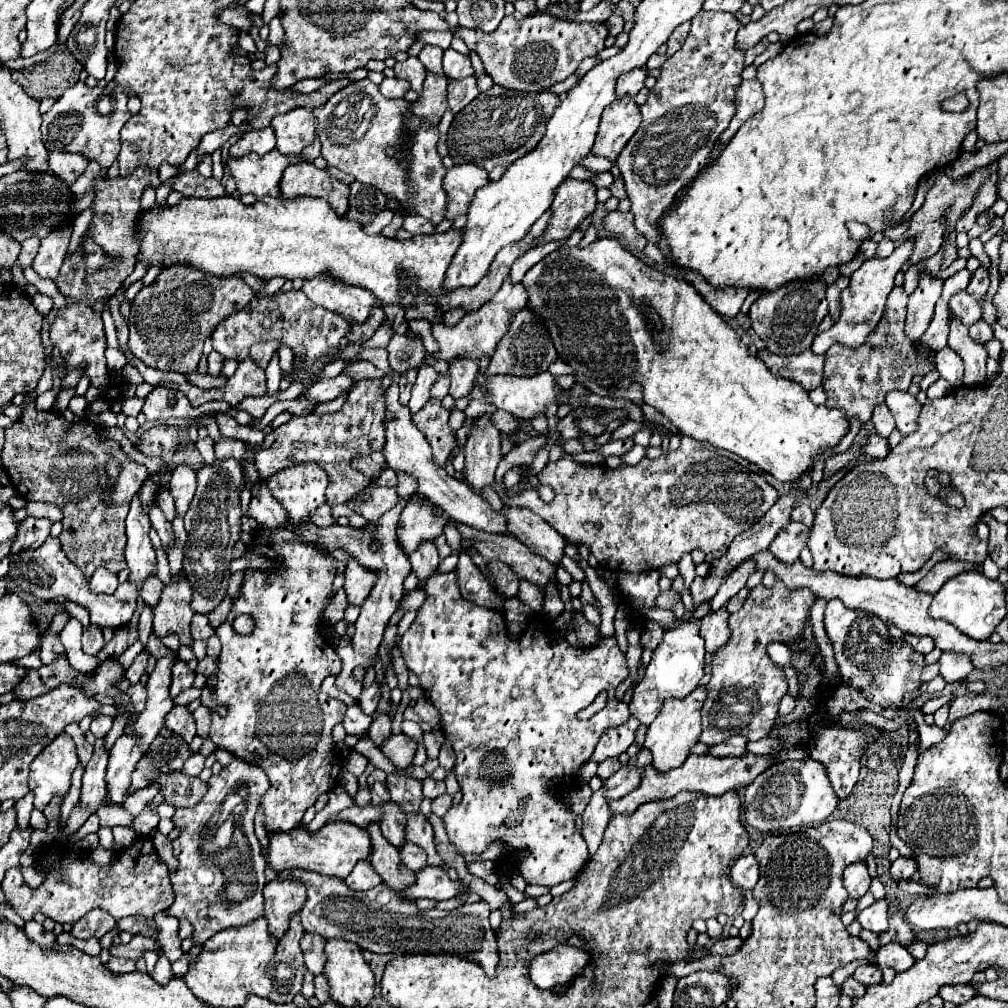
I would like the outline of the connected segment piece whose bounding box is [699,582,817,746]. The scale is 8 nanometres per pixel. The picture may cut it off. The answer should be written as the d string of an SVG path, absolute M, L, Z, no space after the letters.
M777 582L773 588L763 588L759 584L749 592L743 608L729 616L731 638L713 654L707 700L701 710L703 732L699 742L713 746L733 734L741 734L747 740L759 740L771 732L779 702L787 694L787 678L783 668L769 658L767 644L801 640L815 600L817 596L807 588L787 590L783 582Z

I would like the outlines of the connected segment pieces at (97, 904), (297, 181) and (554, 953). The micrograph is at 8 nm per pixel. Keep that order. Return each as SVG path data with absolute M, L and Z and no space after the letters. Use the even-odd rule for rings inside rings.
M137 836L133 846L123 850L121 856L103 870L101 866L93 864L91 858L85 854L71 862L67 858L61 858L61 848L57 848L55 844L43 850L39 864L45 868L47 878L37 890L27 886L19 868L11 868L7 871L1 884L13 910L21 914L23 920L31 920L35 912L43 912L47 918L59 924L65 922L73 924L93 908L107 910L115 920L121 920L125 916L151 918L157 912L167 910L173 902L173 890L171 890L167 866L159 860L149 836L147 838ZM61 870L65 872L65 876L61 876Z
M299 162L287 166L279 188L283 198L295 198L295 196L323 198L339 216L345 216L349 208L347 204L349 186L333 178L327 170L319 170L311 162Z
M559 944L557 950L551 950L547 954L537 954L529 964L529 976L531 982L541 988L549 990L555 984L567 984L571 978L587 966L591 960L591 954L581 948L573 948L569 944Z

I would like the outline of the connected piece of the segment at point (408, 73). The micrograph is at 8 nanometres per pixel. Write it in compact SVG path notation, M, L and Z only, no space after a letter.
M407 58L405 62L397 62L393 70L395 70L395 76L405 78L417 94L423 92L423 82L425 82L425 76L427 76L427 68L421 64L419 58Z

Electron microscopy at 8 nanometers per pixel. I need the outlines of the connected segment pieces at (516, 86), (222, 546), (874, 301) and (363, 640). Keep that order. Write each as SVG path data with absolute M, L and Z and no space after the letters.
M541 10L525 16L523 20L505 16L493 34L483 34L481 30L469 30L461 26L451 28L447 20L437 14L437 30L451 30L453 36L459 36L473 52L477 52L483 60L485 72L495 84L523 92L547 90L565 80L577 70L583 58L597 56L605 48L607 38L605 24L569 22Z
M235 458L215 460L197 472L197 492L191 500L191 510L185 514L187 542L183 548L183 570L193 588L191 608L193 612L211 612L225 596L229 582L229 564L233 544L239 540L241 532L241 486L245 482L243 470Z
M907 238L907 240L903 240L903 244L899 244L893 250L891 256L887 256L887 258L869 258L869 260L865 260L861 264L861 268L857 268L851 274L849 286L841 292L841 316L827 332L821 332L821 334L815 336L815 340L811 344L811 350L815 354L825 354L827 348L831 344L835 344L835 342L841 342L841 344L851 346L851 348L857 348L857 346L861 346L865 342L865 338L875 330L877 322L883 316L887 296L895 286L893 278L901 270L901 266L909 260L909 256L913 252L913 244L915 244L915 240Z
M397 472L397 478L399 478L397 492L399 492L401 502L393 510L389 510L387 514L383 514L383 518L379 518L379 522L369 522L361 530L355 530L351 526L339 526L339 524L333 524L329 528L317 528L313 524L309 524L309 526L297 526L297 532L301 534L303 542L313 542L313 544L317 544L317 546L321 546L325 550L343 548L349 554L353 554L361 566L365 566L369 570L379 570L379 580L375 582L371 594L367 596L365 604L361 606L361 614L359 614L357 622L355 622L355 636L351 638L351 644L347 644L347 646L335 646L335 650L337 650L337 654L339 654L339 658L343 662L343 668L341 668L341 672L337 676L337 686L343 692L347 692L349 696L353 696L353 698L359 698L359 694L361 694L361 682L357 682L351 672L357 666L363 666L367 670L373 664L377 648L379 648L379 644L383 640L383 630L385 630L389 618L395 614L397 604L399 604L399 600L403 596L403 580L411 572L411 564L407 560L407 554L397 544L395 528L397 528L399 514L401 514L403 506L407 504L407 500L415 492L415 478L411 478L409 474L403 474L403 472Z

